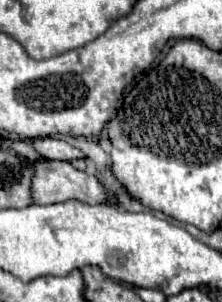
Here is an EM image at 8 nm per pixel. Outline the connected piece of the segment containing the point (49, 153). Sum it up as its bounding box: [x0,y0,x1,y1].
[32,138,86,162]

